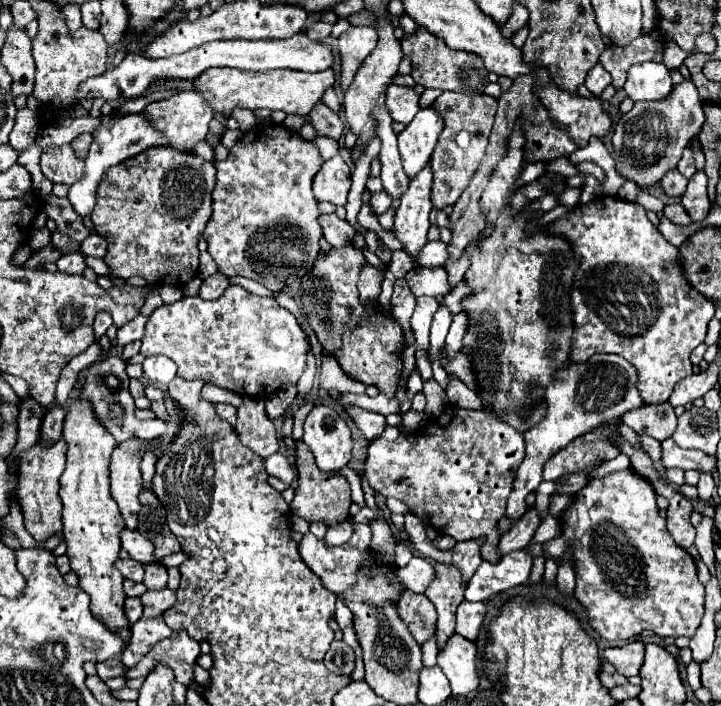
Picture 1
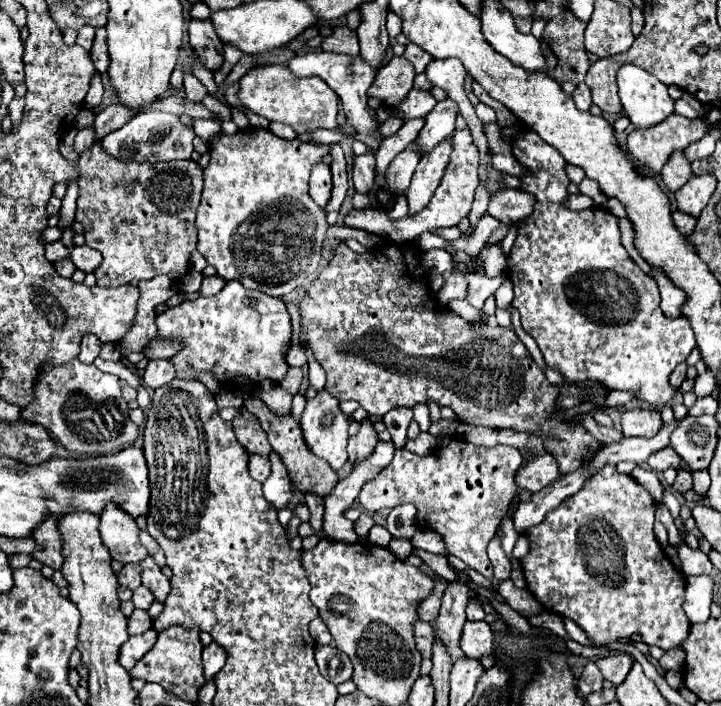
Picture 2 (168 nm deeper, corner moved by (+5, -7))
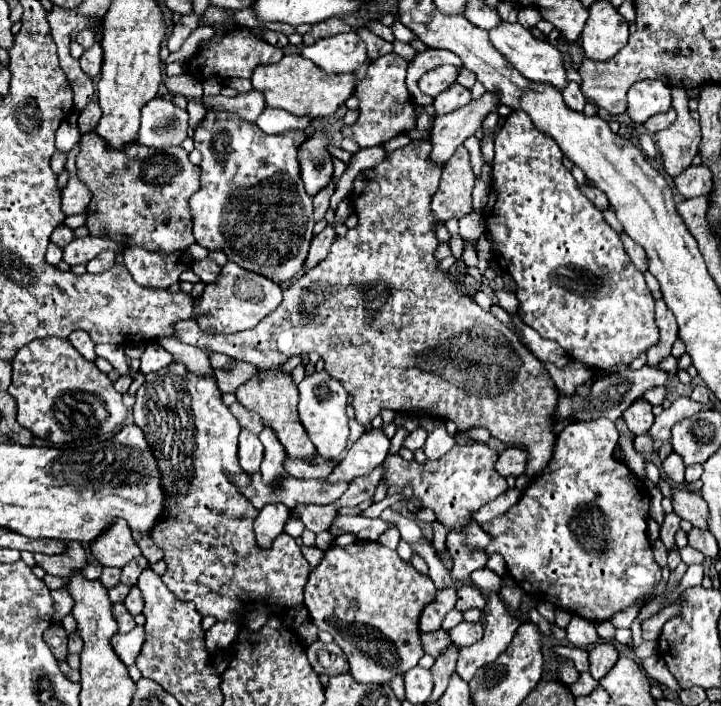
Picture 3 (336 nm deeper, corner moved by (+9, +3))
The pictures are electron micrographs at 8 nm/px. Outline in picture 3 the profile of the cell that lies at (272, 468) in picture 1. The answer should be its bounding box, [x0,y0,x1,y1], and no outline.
[239,430,263,472]

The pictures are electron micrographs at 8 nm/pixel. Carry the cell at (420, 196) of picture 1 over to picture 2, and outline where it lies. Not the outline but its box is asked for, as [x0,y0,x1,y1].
[407,140,451,216]

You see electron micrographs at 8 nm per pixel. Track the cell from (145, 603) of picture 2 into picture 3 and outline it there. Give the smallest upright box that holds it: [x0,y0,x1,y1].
[125,586,143,616]

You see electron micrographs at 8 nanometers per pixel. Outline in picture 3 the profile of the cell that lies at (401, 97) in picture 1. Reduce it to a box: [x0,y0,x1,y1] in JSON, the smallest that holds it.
[419,66,459,98]

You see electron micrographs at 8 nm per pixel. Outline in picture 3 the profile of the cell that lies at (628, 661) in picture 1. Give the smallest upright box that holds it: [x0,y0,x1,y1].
[589,642,619,680]

